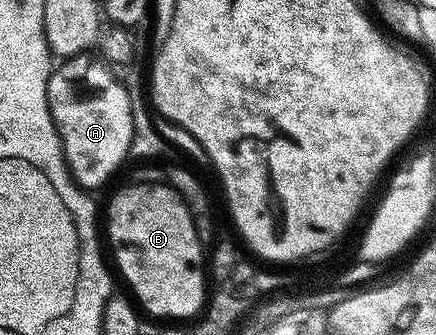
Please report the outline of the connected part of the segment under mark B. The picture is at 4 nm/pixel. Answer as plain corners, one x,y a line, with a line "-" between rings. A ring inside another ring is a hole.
128,185
118,190
108,201
108,241
112,244
112,257
125,283
132,288
131,296
135,304
145,314
148,312
152,317
195,318
205,308
206,249
196,233
188,204
171,185

